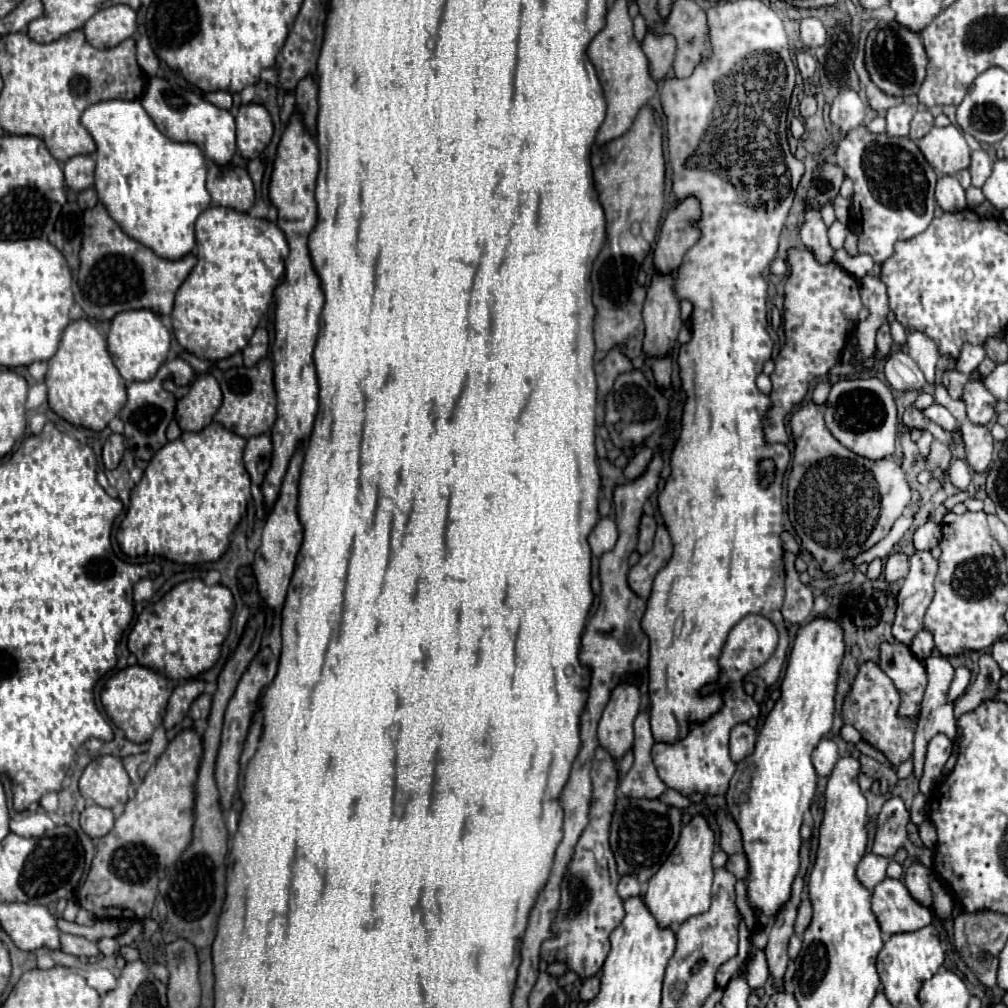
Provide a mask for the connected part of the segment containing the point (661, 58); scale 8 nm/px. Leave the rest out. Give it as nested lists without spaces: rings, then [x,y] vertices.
[[[647,32],[645,40],[643,40],[643,52],[649,60],[651,78],[655,82],[661,82],[673,64],[673,56],[675,56],[673,36],[655,36],[655,34]]]

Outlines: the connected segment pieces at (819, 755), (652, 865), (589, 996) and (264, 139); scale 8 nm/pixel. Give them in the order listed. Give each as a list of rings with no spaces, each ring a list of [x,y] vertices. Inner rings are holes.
[[[823,738],[817,748],[813,750],[811,754],[811,760],[813,760],[813,766],[817,770],[819,776],[829,776],[835,762],[839,760],[839,754],[837,754],[837,744],[829,738]]]
[[[619,796],[615,802],[611,830],[609,830],[609,844],[617,862],[619,874],[635,876],[641,884],[645,884],[667,860],[673,846],[677,844],[681,832],[681,810],[667,806],[661,800],[649,798],[627,798]]]
[[[593,976],[593,978],[589,978],[589,980],[583,982],[579,998],[583,1002],[589,1002],[589,1000],[593,1000],[597,996],[597,992],[599,992],[599,976]]]
[[[243,104],[235,116],[237,122],[237,150],[243,158],[257,158],[273,136],[273,122],[261,104]]]

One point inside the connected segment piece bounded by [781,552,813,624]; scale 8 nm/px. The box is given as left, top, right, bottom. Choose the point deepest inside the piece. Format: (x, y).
(796, 609)

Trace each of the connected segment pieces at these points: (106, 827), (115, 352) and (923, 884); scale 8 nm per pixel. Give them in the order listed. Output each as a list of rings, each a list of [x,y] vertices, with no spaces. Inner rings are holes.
[[[91,804],[81,812],[81,828],[91,838],[103,838],[105,834],[109,834],[113,822],[115,822],[113,812],[97,804]]]
[[[141,308],[141,310],[123,310],[119,312],[109,326],[107,334],[107,348],[113,356],[113,362],[119,370],[119,374],[127,380],[151,380],[155,376],[157,368],[165,362],[167,352],[169,352],[169,330],[163,326],[161,318],[157,312],[151,308]]]
[[[913,862],[905,872],[905,886],[911,896],[923,906],[931,908],[931,890],[929,890],[929,870],[921,862]]]

